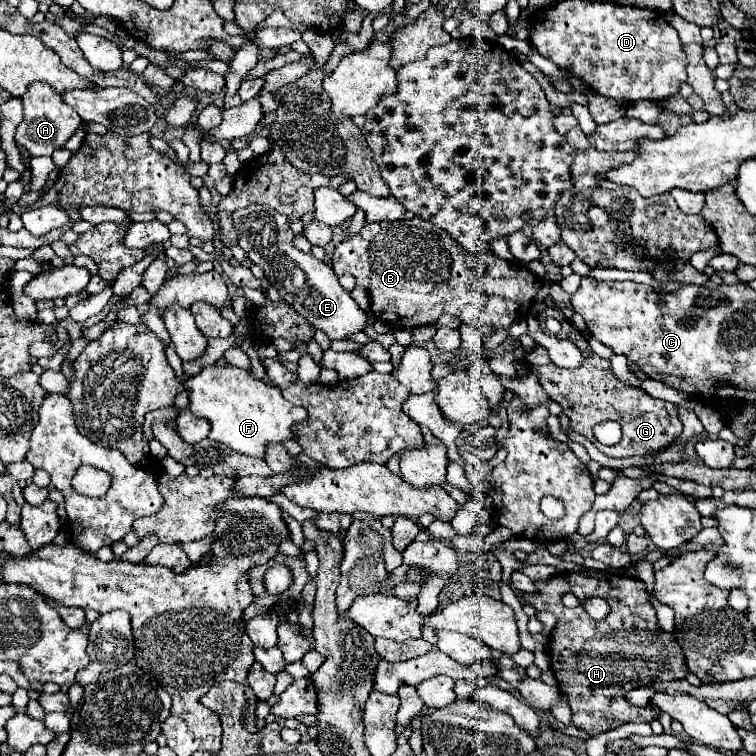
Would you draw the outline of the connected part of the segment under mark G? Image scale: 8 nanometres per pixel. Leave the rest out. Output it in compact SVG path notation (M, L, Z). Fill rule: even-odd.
M535 347L531 353L527 353L527 357L523 359L523 365L537 373L543 389L563 407L563 413L571 419L573 431L591 439L591 443L609 457L633 457L633 455L655 457L657 453L667 449L675 441L675 437L681 435L683 425L677 417L677 407L673 403L653 399L643 389L635 389L635 387L621 383L609 369L603 371L601 379L587 379L585 375L589 373L583 371L583 367L589 367L589 359L585 359L585 365L573 371L561 369L549 359L547 349ZM563 393L569 393L571 397L565 399ZM607 419L613 419L621 423L623 427L623 439L615 447L601 445L593 435L593 425L599 421L607 421Z

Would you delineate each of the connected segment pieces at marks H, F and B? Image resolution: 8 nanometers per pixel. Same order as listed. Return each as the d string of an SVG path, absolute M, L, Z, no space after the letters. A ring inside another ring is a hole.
M589 569L557 573L555 577L537 583L539 595L523 595L523 599L537 611L549 611L557 617L549 645L551 667L559 689L569 701L573 725L589 735L599 735L629 721L651 723L657 719L659 715L653 713L651 707L631 707L625 701L625 693L653 681L685 679L689 667L673 633L659 627L655 609L647 601L645 583L637 577ZM565 593L573 593L579 599L579 605L573 609L565 607L561 601ZM589 597L601 597L607 601L611 611L605 619L595 621L587 615L585 601Z
M211 365L211 367L205 367L197 377L187 377L185 379L185 389L189 389L189 411L197 417L205 417L209 419L211 423L211 433L209 437L219 441L219 443L227 443L229 447L233 447L235 451L239 453L245 453L245 455L253 455L253 457L265 457L265 449L269 443L283 443L287 439L293 439L295 433L293 433L293 427L297 423L303 423L309 419L307 411L301 409L301 407L295 407L291 405L283 395L281 395L281 389L275 387L275 385L265 385L261 379L255 379L251 377L249 371L245 369L239 369L239 367L217 367L217 365Z
M413 217L395 223L367 223L357 235L341 241L333 251L333 271L337 275L351 273L357 285L365 287L371 295L371 311L385 323L393 323L393 329L409 329L421 325L435 325L445 313L459 321L481 329L489 335L495 327L509 327L515 319L525 319L531 313L531 303L543 285L543 281L519 263L499 259L495 253L471 253L463 249L451 235L437 225Z

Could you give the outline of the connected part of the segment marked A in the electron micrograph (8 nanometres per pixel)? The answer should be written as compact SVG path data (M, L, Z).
M33 83L27 93L21 97L23 101L23 121L19 123L17 131L15 131L15 141L27 149L31 153L31 157L39 157L39 155L53 155L53 151L61 149L71 135L77 131L77 127L81 125L79 115L75 115L75 111L71 111L71 107L65 107L65 103L59 99L59 95L55 91L51 91L51 87L47 87L45 83Z

